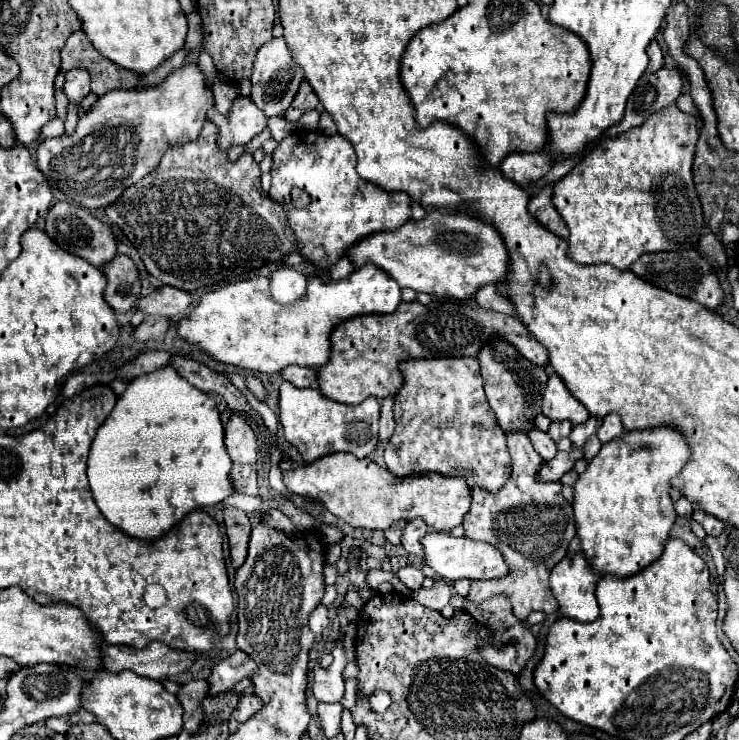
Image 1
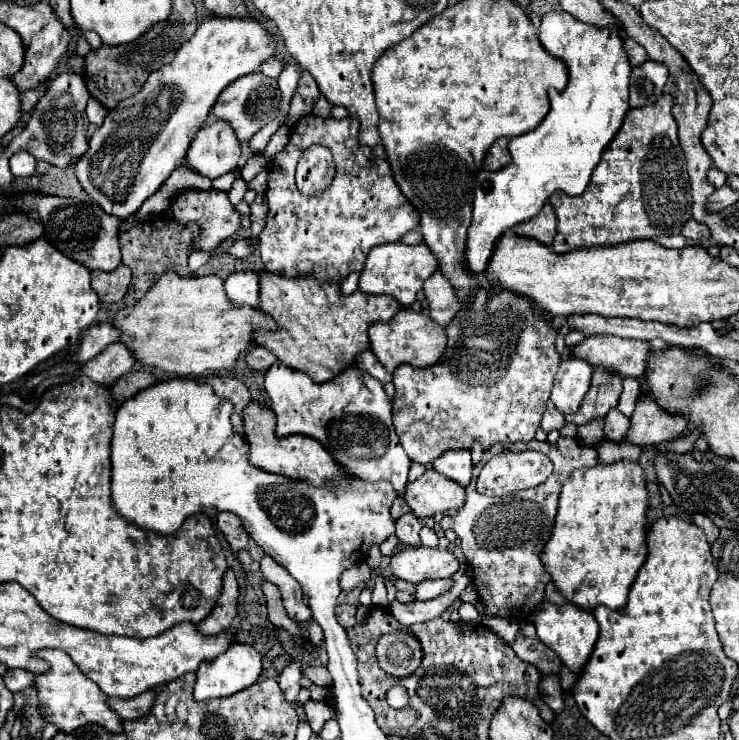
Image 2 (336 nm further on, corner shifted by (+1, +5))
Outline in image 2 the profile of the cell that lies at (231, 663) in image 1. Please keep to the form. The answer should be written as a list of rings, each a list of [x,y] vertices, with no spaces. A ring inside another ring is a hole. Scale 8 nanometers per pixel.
[[[234,644],[230,646],[230,650],[226,650],[224,654],[220,654],[214,660],[202,662],[196,676],[196,686],[194,686],[194,698],[196,700],[210,700],[210,698],[228,698],[230,694],[236,694],[240,690],[250,688],[252,684],[258,682],[260,674],[262,674],[262,654],[248,646],[248,644]]]

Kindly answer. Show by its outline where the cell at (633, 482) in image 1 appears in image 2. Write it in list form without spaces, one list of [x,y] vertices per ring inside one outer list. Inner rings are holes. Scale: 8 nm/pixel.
[[[622,460],[622,462],[616,462],[616,464],[598,464],[594,468],[578,468],[574,470],[568,480],[564,482],[562,486],[562,492],[560,492],[560,502],[558,502],[558,514],[556,514],[556,522],[554,522],[554,530],[552,530],[552,536],[550,540],[546,542],[540,558],[542,558],[542,564],[546,568],[546,572],[552,576],[552,582],[556,584],[558,592],[566,598],[566,602],[572,602],[576,606],[582,606],[582,610],[588,610],[592,612],[594,606],[608,606],[608,608],[622,608],[626,606],[628,602],[628,592],[630,592],[630,586],[640,570],[640,566],[644,564],[646,560],[646,554],[648,554],[648,548],[646,548],[646,508],[648,508],[648,490],[646,490],[646,478],[644,478],[644,470],[636,464],[636,462],[628,462],[628,460]]]

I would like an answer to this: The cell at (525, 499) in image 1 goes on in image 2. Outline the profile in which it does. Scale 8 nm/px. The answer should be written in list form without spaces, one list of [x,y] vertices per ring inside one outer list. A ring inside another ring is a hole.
[[[560,436],[554,444],[536,440],[530,444],[532,450],[548,454],[554,464],[552,476],[542,486],[494,498],[478,494],[476,482],[472,480],[466,488],[466,504],[454,516],[444,516],[440,522],[442,530],[454,530],[460,538],[460,546],[472,568],[472,580],[478,596],[490,616],[516,618],[528,614],[544,600],[544,588],[550,582],[550,574],[546,574],[540,562],[540,552],[554,526],[560,488],[572,470],[592,468],[598,464],[596,448],[580,446],[576,438]]]

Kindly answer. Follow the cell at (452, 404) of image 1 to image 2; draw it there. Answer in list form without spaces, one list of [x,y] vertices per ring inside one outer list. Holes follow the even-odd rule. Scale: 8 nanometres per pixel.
[[[402,308],[392,322],[374,322],[368,330],[370,350],[376,352],[376,358],[384,364],[388,372],[394,372],[400,364],[410,364],[414,368],[426,368],[442,362],[446,350],[446,330],[438,322],[434,322],[424,312],[412,312],[410,308]]]

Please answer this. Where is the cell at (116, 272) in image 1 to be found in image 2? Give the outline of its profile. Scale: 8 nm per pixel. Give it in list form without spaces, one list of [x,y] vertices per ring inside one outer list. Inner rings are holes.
[[[120,264],[112,272],[92,272],[92,290],[98,294],[100,302],[120,302],[130,284],[130,268]]]

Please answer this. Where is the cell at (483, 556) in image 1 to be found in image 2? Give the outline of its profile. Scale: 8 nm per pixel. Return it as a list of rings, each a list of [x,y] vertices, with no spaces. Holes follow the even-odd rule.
[[[406,548],[392,556],[390,568],[394,578],[418,584],[432,578],[450,578],[458,570],[458,560],[442,548]]]

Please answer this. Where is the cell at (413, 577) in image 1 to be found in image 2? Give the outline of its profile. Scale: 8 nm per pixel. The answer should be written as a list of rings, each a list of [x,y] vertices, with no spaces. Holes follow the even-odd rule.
[[[452,578],[426,580],[422,584],[416,584],[416,598],[418,600],[432,600],[432,598],[446,594],[450,588],[452,588]]]

